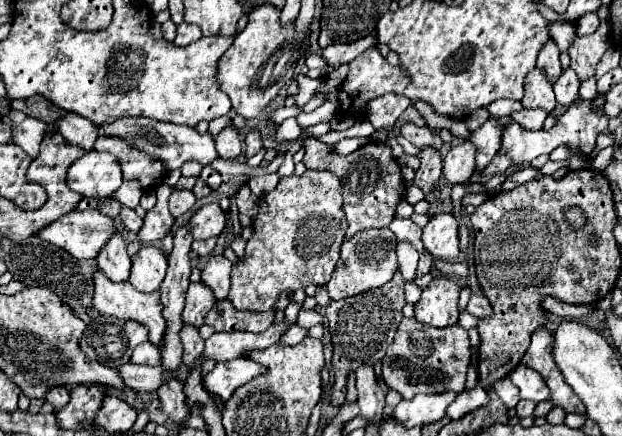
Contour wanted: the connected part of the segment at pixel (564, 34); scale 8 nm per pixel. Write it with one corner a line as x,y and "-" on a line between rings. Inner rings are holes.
553,22
550,26
550,36
556,42
560,52
568,52
575,37
574,25
561,22

